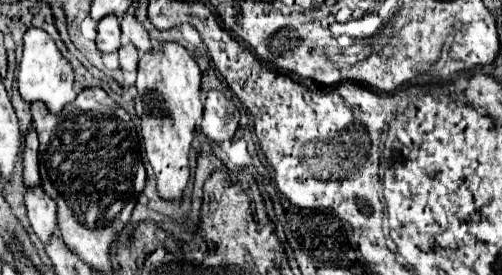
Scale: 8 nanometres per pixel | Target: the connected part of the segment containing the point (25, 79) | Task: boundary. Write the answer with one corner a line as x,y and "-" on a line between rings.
30,28
24,34
24,54
18,66
18,88
20,96
26,102
44,102
52,114
60,114
62,108
76,98
72,90
74,82
74,72
70,68
70,62
60,54
58,46
52,42
52,38
40,30
40,28

